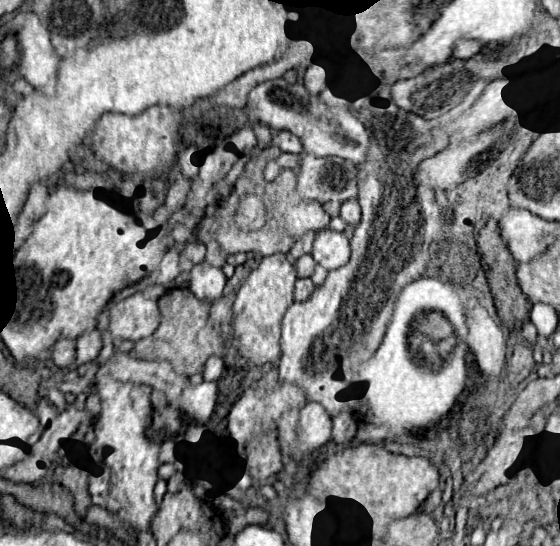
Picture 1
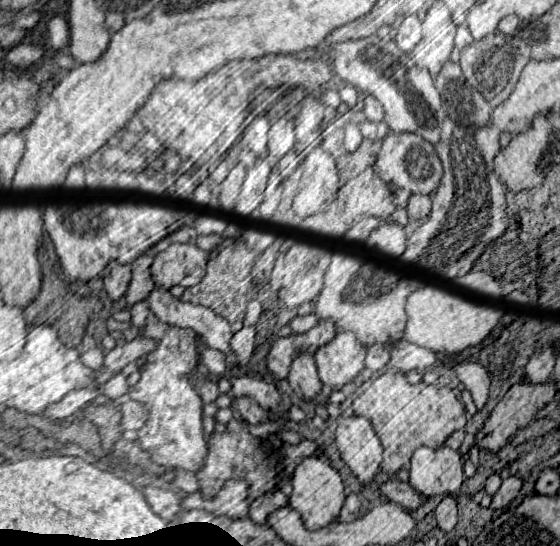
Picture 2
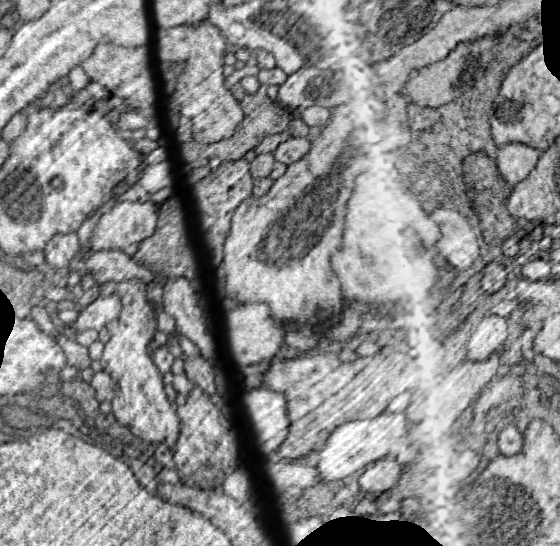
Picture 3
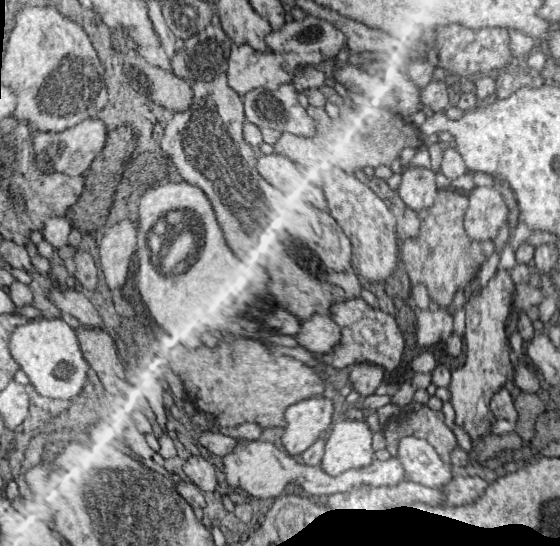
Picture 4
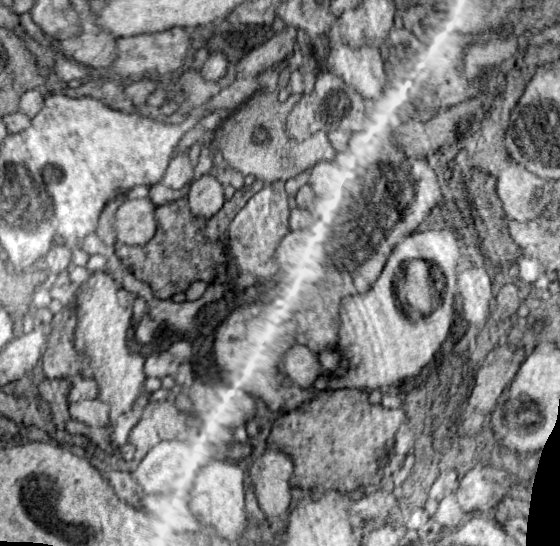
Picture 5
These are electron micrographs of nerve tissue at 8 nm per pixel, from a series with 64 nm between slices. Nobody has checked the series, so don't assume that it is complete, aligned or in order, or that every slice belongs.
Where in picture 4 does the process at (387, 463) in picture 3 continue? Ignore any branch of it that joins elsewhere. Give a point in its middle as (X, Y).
(202, 472)

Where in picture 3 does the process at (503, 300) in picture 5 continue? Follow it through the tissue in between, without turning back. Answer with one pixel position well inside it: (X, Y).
(492, 282)

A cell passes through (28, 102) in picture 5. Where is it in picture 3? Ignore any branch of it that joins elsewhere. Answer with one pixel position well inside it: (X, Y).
(17, 125)

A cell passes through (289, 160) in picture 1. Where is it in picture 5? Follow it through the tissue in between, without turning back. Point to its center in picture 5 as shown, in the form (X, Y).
(294, 86)

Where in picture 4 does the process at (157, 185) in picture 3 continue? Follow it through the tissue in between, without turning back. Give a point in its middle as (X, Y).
(452, 165)

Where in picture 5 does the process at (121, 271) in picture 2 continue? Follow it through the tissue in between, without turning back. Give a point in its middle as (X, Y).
(58, 259)

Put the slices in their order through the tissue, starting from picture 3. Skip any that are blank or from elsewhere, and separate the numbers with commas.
3, 2, 1, 4, 5

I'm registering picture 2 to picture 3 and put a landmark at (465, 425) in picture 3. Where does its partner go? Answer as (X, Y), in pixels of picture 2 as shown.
(505, 456)

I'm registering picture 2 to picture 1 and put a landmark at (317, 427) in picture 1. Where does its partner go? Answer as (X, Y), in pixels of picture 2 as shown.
(352, 355)

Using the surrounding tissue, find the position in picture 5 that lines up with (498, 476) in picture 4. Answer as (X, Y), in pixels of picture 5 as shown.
(89, 461)

